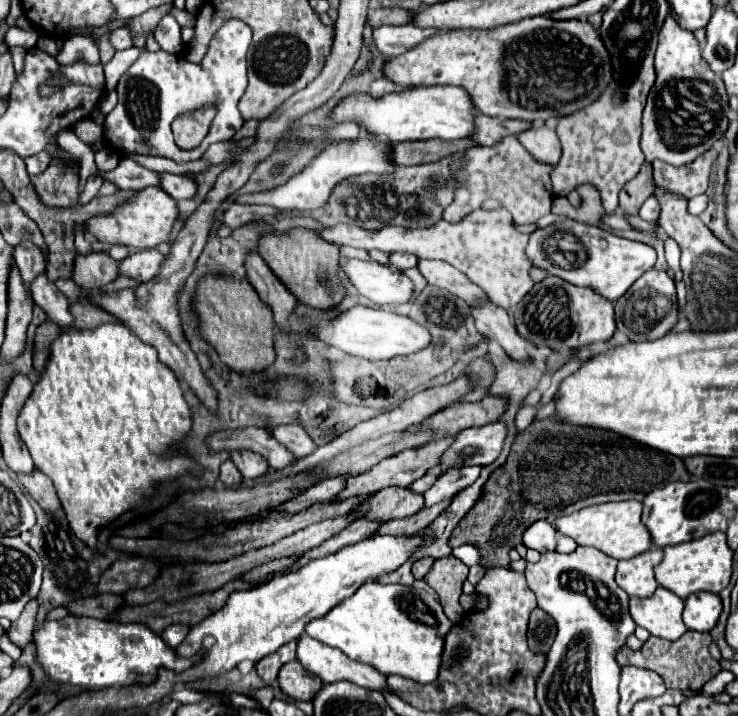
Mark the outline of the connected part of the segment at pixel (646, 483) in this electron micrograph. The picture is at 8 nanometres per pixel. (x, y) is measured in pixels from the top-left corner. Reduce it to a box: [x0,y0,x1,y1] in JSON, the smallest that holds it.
[450,415,690,571]

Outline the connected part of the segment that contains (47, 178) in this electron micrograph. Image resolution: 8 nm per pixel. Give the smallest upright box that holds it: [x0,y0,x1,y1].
[30,159,78,207]

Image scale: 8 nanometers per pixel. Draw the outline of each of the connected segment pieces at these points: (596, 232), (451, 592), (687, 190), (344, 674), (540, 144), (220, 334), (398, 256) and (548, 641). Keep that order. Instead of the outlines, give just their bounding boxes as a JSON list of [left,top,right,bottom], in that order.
[[526,221,656,301],[426,557,468,624],[652,147,718,199],[298,633,392,693],[520,125,560,165],[196,275,276,373],[390,253,418,269],[528,609,556,655]]

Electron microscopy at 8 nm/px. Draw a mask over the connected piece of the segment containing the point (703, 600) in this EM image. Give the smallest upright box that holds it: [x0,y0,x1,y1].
[684,593,722,631]

